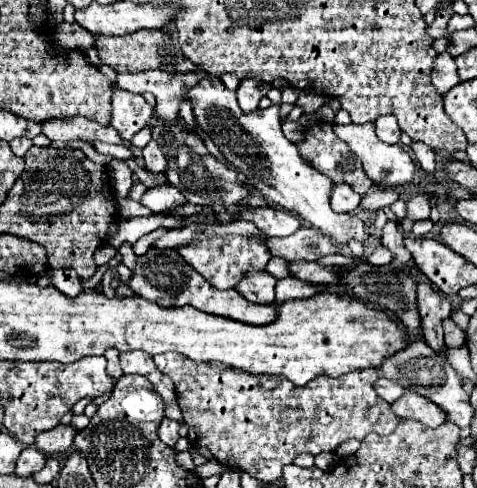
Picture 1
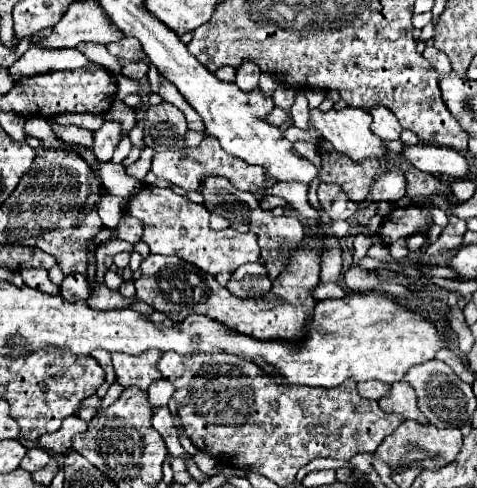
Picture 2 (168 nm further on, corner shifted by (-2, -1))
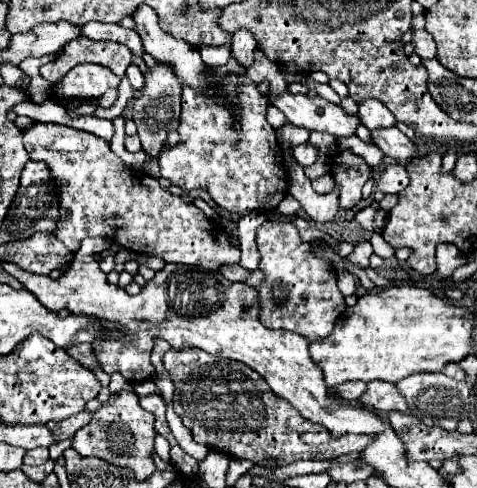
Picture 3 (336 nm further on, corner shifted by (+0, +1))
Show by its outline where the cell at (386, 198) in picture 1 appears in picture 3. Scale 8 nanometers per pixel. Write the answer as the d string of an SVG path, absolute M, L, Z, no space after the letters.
M389 165L377 181L377 189L381 193L401 193L409 185L409 177L403 165Z

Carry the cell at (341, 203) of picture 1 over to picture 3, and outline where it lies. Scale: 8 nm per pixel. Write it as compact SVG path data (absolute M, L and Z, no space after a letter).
M329 173L313 181L313 189L315 189L317 193L331 193L333 187L335 187L335 181L333 181L333 177L331 177Z

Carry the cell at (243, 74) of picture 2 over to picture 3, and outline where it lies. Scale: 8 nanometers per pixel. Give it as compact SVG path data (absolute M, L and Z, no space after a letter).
M239 29L239 33L233 35L231 55L233 55L233 59L243 69L249 69L253 65L253 53L255 53L255 49L257 49L257 43L253 41L253 35L247 29Z

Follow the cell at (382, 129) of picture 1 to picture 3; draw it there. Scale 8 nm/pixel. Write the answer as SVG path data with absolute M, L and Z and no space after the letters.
M367 99L363 101L363 105L359 105L359 117L369 131L397 127L397 119L393 117L393 113L381 101L375 99Z

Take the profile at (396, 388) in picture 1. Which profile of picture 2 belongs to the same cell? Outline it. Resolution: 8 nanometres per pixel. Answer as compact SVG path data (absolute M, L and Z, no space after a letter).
M361 381L357 383L357 391L363 399L381 399L387 393L387 383L379 383L379 381Z

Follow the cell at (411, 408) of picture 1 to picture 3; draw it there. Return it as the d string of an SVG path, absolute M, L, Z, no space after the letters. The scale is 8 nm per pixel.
M387 381L367 383L367 391L359 397L359 401L377 409L377 411L381 411L381 413L387 413L387 411L409 413L405 397L401 397L397 387L393 383L387 383Z

